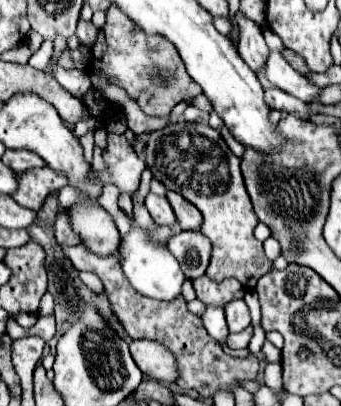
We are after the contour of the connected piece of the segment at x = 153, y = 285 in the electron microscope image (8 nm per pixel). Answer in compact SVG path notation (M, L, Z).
M132 228L126 238L120 242L120 252L122 252L122 270L130 284L142 292L144 296L158 298L158 300L174 300L182 294L182 284L184 284L184 272L180 270L178 260L168 252L168 248L158 248L150 242L146 232L140 228Z

